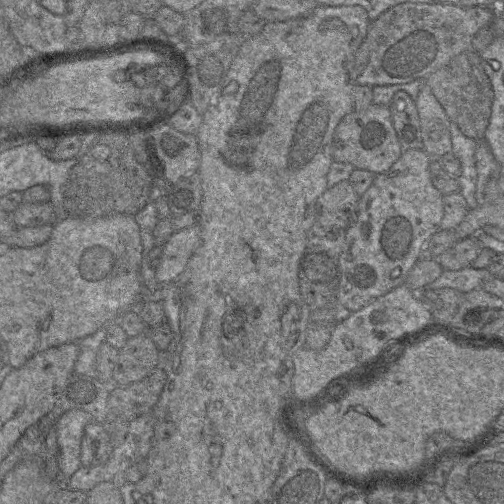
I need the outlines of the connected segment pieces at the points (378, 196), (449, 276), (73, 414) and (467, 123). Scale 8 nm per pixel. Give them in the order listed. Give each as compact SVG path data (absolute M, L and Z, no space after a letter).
M423 149L403 150L399 159L384 173L375 174L374 180L370 187L359 197L358 207L355 214L355 221L345 229L345 247L337 257L340 267L340 281L337 294L337 305L344 313L358 311L376 298L388 293L395 287L404 284L406 277L421 258L421 249L426 241L438 230L440 230L441 220L444 214L442 197L443 195L433 186L430 178L429 163L431 157Z
M467 266L460 270L443 270L442 274L425 289L453 288L461 293L468 293L482 285L491 276L488 268L477 269Z
M80 409L62 414L55 423L58 445L58 464L61 477L67 480L81 465L81 443L85 426L92 416Z
M467 50L461 53L423 81L430 87L450 122L456 123L465 136L477 141L483 139L489 125L494 92L477 52Z

